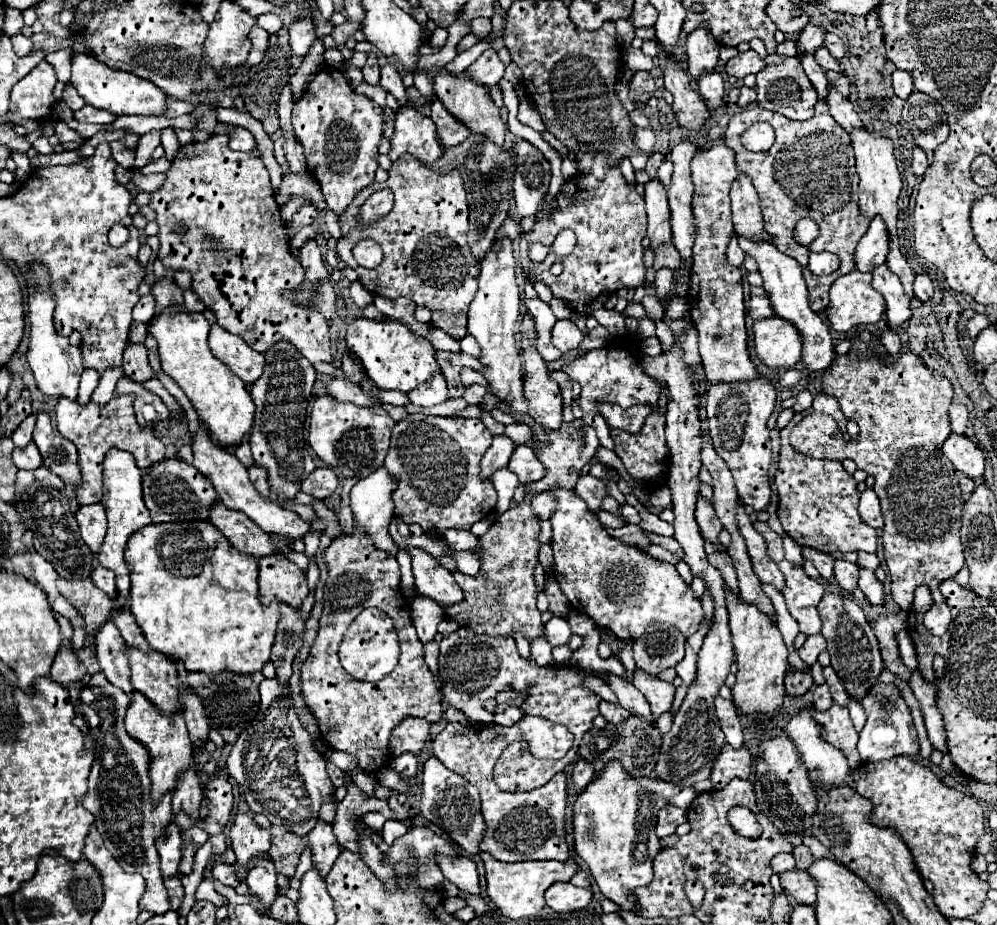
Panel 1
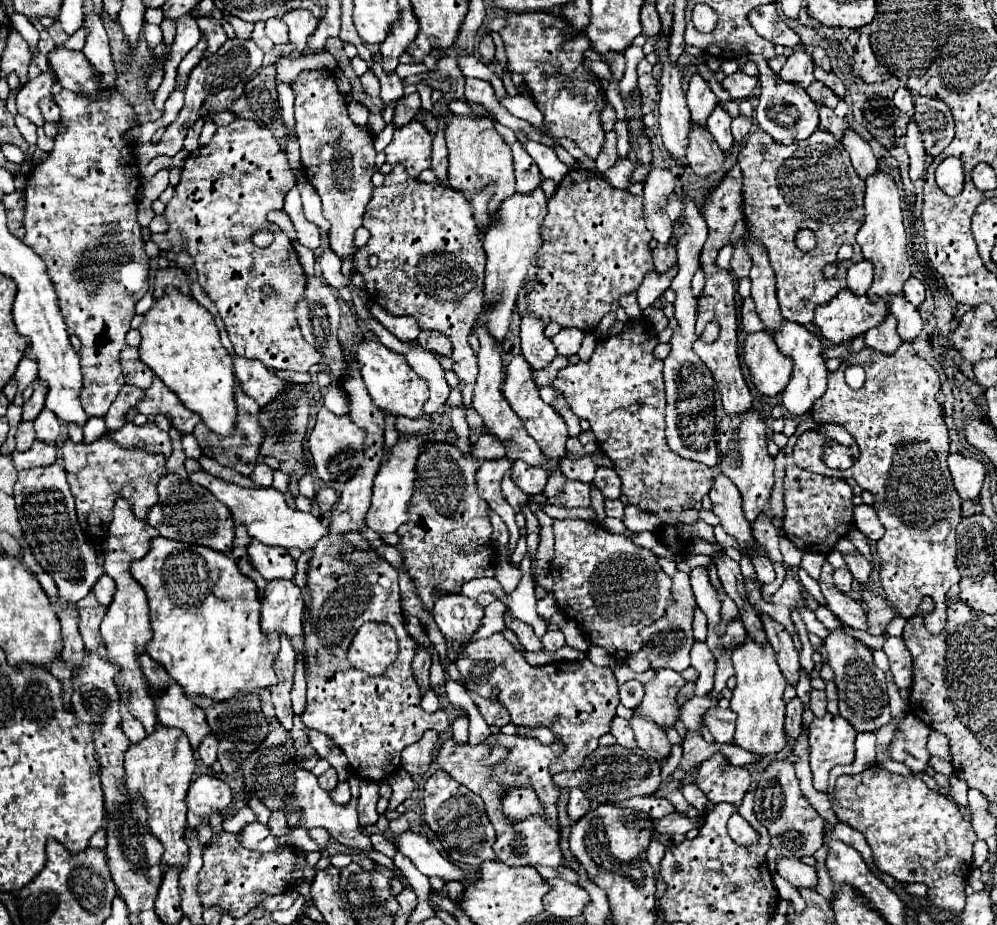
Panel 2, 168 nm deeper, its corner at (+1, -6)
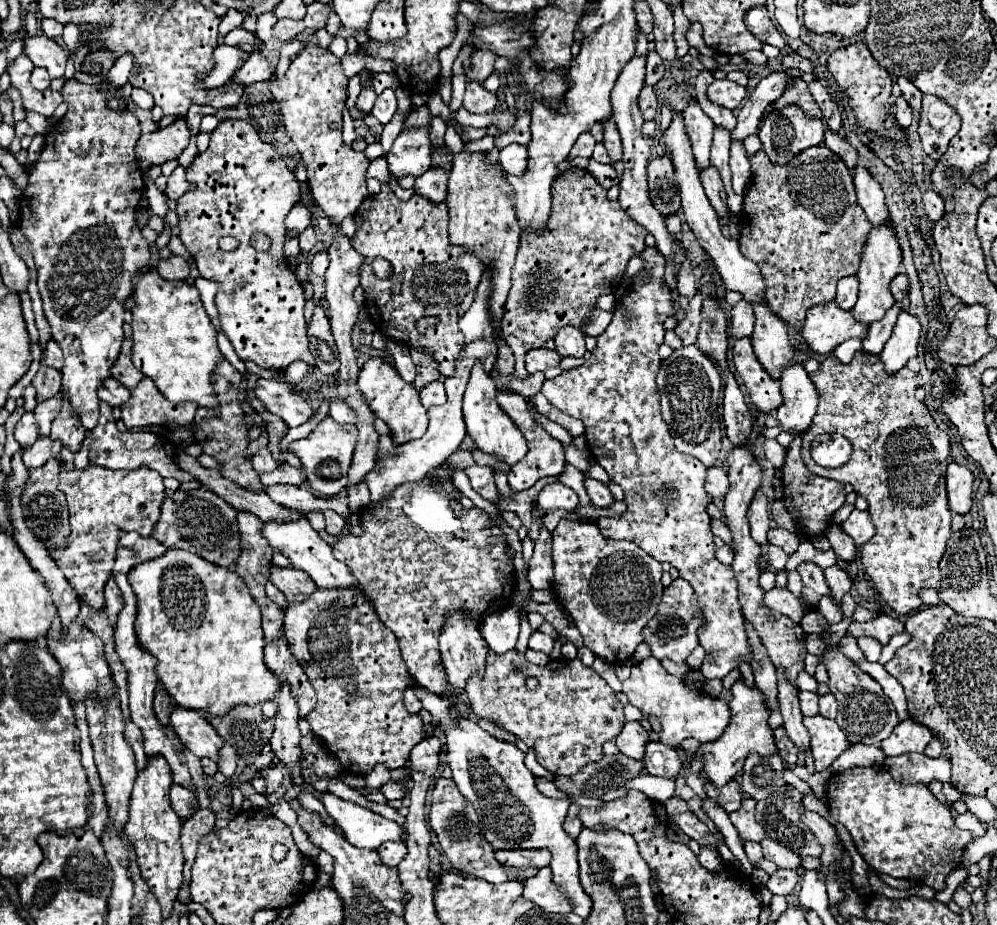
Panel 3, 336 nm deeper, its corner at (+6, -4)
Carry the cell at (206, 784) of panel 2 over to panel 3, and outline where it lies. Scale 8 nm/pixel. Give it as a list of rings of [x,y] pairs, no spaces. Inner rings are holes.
[[[172,784],[170,788],[170,800],[172,800],[172,808],[178,816],[188,816],[190,814],[190,806],[192,806],[192,794],[188,792],[188,788]]]

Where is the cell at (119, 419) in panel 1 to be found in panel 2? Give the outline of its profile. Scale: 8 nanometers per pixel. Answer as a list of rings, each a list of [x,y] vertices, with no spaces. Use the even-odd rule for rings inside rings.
[[[109,434],[99,436],[95,442],[71,442],[67,438],[61,448],[63,466],[67,470],[67,482],[75,496],[75,508],[79,524],[93,544],[101,544],[107,534],[107,526],[111,522],[111,508],[115,498],[123,496],[131,502],[133,512],[145,518],[149,506],[157,502],[157,482],[167,472],[165,456],[163,454],[149,454],[145,448],[123,448],[121,444],[113,442]]]

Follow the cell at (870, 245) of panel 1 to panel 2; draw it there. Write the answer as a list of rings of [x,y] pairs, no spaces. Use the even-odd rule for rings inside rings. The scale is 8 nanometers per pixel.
[[[861,260],[855,262],[849,272],[847,272],[847,288],[855,294],[867,294],[869,286],[873,282],[873,262],[871,260]]]

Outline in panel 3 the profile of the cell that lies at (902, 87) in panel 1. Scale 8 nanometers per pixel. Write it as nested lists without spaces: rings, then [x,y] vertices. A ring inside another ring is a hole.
[[[902,96],[896,98],[894,114],[896,114],[896,120],[898,120],[898,124],[900,124],[902,128],[908,128],[908,126],[912,124],[912,108],[908,106],[908,102],[906,102]]]

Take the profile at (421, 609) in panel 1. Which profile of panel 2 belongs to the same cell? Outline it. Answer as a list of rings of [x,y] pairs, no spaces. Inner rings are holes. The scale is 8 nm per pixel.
[[[419,648],[413,658],[413,674],[417,674],[417,678],[421,682],[421,692],[429,690],[429,668],[431,668],[431,654],[427,650]]]

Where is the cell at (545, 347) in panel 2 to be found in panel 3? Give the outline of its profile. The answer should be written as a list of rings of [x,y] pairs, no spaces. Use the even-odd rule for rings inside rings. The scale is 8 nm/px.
[[[538,348],[538,350],[532,350],[528,352],[526,356],[526,370],[530,374],[536,374],[536,372],[544,372],[548,368],[554,368],[560,364],[560,356],[556,350],[548,350],[548,348]]]

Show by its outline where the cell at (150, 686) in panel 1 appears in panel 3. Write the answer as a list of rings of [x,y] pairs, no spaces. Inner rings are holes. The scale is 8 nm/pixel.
[[[176,706],[176,710],[170,714],[170,726],[178,734],[182,744],[198,758],[218,760],[220,748],[224,746],[224,738],[214,732],[214,728],[200,712]]]

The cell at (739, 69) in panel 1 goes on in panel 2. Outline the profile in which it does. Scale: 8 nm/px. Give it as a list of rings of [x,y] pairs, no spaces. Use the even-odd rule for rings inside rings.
[[[735,72],[731,76],[725,76],[723,80],[723,88],[729,90],[731,98],[747,98],[751,96],[751,92],[755,90],[759,78],[757,76],[747,76],[745,72]]]

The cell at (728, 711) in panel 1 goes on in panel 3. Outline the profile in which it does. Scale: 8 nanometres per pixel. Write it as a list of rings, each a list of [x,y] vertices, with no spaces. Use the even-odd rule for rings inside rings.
[[[646,658],[644,662],[632,666],[632,674],[624,680],[622,692],[628,696],[630,704],[640,708],[644,714],[658,716],[662,724],[660,738],[668,746],[678,746],[684,738],[696,738],[698,742],[714,742],[730,722],[728,702],[712,698],[706,692],[688,688],[682,678],[676,678],[664,670],[656,658]]]

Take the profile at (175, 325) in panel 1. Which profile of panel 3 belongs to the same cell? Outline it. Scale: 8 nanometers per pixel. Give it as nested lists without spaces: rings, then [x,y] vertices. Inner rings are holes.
[[[144,270],[134,276],[132,308],[132,362],[148,376],[156,388],[174,404],[196,402],[218,410],[210,376],[222,356],[216,346],[216,330],[202,306],[196,286],[184,280],[164,280],[156,270]]]

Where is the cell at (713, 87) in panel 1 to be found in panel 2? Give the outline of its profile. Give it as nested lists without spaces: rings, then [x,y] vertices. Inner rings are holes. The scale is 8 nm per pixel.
[[[717,104],[715,110],[709,114],[707,118],[707,128],[713,134],[713,138],[717,140],[721,150],[729,150],[733,146],[733,136],[731,136],[731,118],[729,112]]]

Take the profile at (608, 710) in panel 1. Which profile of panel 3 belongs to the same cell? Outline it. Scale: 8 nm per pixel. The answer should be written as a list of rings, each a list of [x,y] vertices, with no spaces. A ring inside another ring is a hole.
[[[626,722],[620,736],[616,738],[620,752],[626,756],[632,756],[634,760],[644,760],[644,748],[648,742],[650,742],[650,736],[640,722]]]

